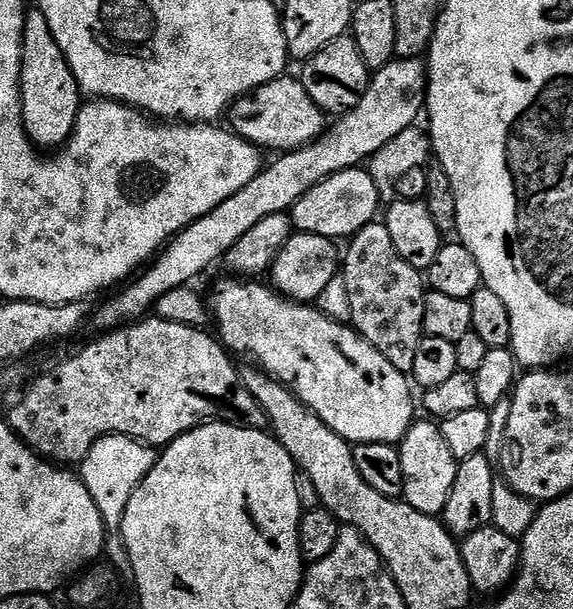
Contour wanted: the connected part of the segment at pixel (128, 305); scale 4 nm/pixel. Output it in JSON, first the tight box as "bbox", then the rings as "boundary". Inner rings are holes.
{"bbox":[92,58,426,332],"boundary":[[[395,58],[384,68],[373,71],[368,88],[364,96],[360,96],[360,104],[356,108],[341,115],[335,126],[333,123],[308,145],[279,153],[275,162],[267,161],[261,172],[244,184],[236,196],[228,196],[224,204],[212,208],[212,212],[200,216],[191,226],[175,234],[153,262],[125,287],[127,290],[123,294],[116,295],[111,302],[93,311],[92,322],[99,326],[99,331],[109,332],[131,320],[141,319],[149,311],[146,309],[158,303],[164,292],[190,286],[193,278],[200,277],[213,262],[221,263],[236,240],[256,228],[260,220],[289,212],[296,200],[300,200],[304,192],[316,188],[320,180],[328,180],[328,176],[336,172],[361,167],[372,155],[380,152],[392,136],[400,136],[400,132],[415,125],[419,121],[417,118],[423,117],[425,104],[426,64],[422,58]]]}

